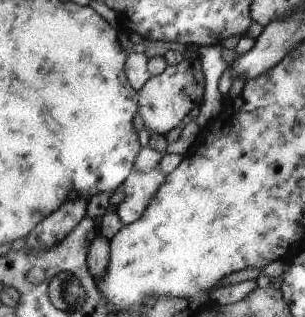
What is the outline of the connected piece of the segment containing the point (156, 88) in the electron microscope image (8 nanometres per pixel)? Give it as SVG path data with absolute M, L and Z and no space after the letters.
M183 59L180 63L172 66L167 65L164 68L164 71L161 71L158 75L151 75L137 91L137 112L142 118L143 127L148 129L150 136L154 133L158 133L163 137L166 137L166 134L169 133L170 129L174 129L193 107L198 106L200 99L203 96L204 85L203 73L200 66L198 59Z

